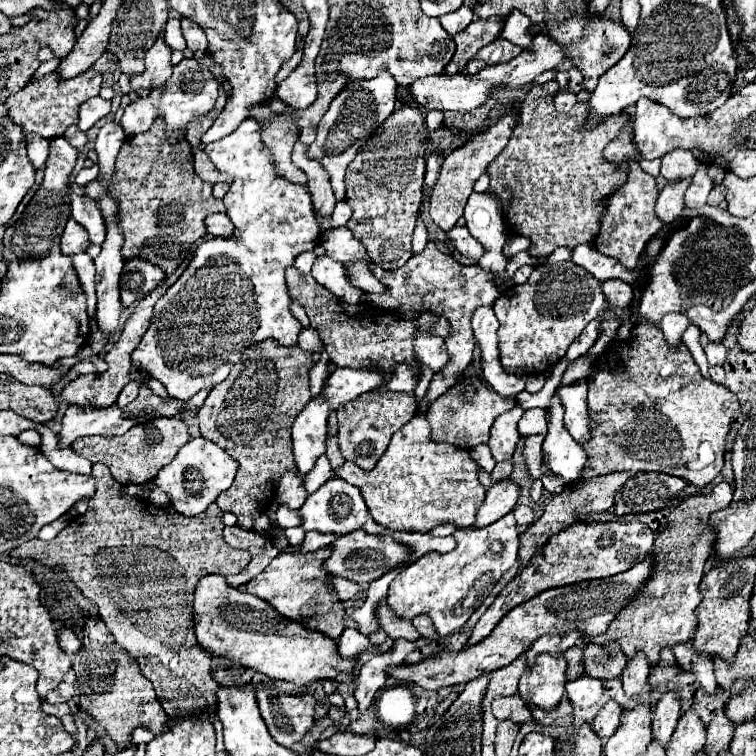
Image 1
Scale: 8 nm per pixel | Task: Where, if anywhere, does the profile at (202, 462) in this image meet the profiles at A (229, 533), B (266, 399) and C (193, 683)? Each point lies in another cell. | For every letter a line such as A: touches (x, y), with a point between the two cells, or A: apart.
A: apart
B: touches (230, 456)
C: touches (190, 516)

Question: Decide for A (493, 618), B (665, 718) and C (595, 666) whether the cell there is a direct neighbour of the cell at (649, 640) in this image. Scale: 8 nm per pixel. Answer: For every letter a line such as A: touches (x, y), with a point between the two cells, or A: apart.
A: touches (652, 545)
B: apart
C: touches (609, 644)

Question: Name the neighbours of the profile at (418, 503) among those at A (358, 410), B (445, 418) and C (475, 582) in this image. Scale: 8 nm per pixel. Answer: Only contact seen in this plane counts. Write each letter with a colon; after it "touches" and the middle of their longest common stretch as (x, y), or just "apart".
A: touches (384, 451)
B: touches (442, 441)
C: touches (487, 524)

